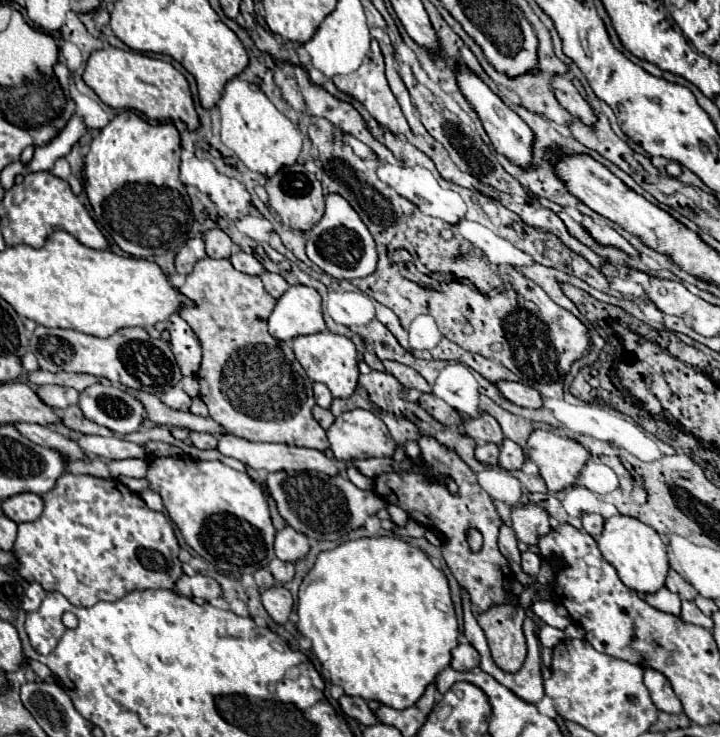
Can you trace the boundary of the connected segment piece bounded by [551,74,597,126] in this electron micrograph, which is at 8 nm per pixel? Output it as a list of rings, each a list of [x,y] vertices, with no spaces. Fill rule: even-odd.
[[[555,74],[551,78],[551,90],[553,90],[555,98],[559,100],[559,104],[563,108],[567,108],[573,116],[577,116],[583,124],[589,124],[589,126],[595,124],[597,118],[595,118],[591,106],[581,98],[581,94],[577,92],[577,88],[573,86],[573,82],[567,76]]]

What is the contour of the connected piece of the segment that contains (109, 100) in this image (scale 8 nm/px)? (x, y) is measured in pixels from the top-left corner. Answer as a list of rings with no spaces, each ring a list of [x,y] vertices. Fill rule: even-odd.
[[[105,46],[93,52],[87,60],[83,80],[107,106],[115,110],[137,110],[153,122],[167,122],[169,118],[183,120],[189,130],[197,130],[201,126],[185,76],[165,60]]]

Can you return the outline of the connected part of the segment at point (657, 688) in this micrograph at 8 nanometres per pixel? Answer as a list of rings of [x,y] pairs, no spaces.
[[[645,670],[645,686],[649,688],[651,698],[659,710],[669,712],[669,714],[681,714],[683,712],[681,700],[675,696],[675,692],[671,690],[665,676],[661,676],[659,672],[653,672],[653,670]]]

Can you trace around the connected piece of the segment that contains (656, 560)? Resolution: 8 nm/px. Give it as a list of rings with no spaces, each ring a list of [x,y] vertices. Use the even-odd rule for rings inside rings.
[[[617,514],[609,520],[605,520],[605,528],[603,528],[601,536],[597,538],[597,544],[599,544],[603,558],[611,566],[615,566],[615,570],[625,586],[647,594],[647,592],[657,592],[665,584],[665,576],[669,570],[667,546],[663,544],[659,534],[651,526],[643,524],[641,520],[623,516],[623,514]]]

